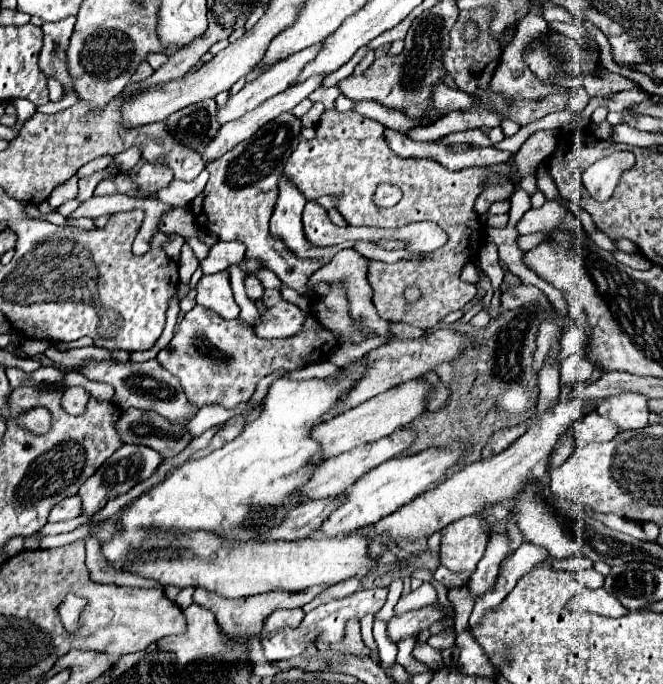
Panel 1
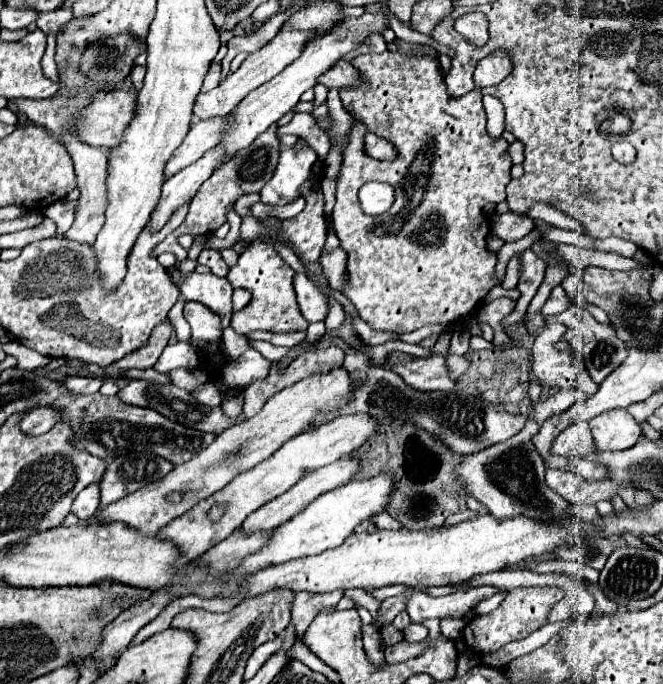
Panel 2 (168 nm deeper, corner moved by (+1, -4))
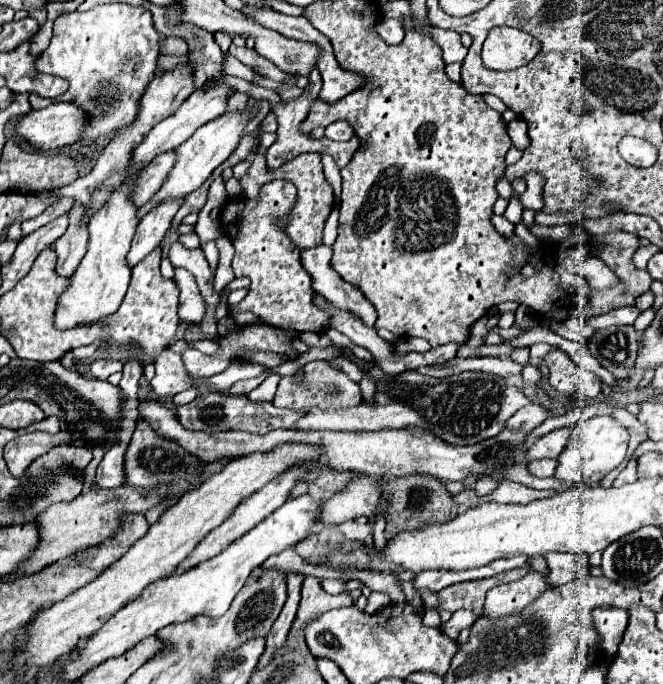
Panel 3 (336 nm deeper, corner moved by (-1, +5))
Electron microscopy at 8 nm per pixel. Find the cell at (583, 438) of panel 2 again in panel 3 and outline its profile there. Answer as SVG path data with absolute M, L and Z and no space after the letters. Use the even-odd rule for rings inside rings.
M559 428L549 432L547 436L535 440L529 448L527 448L527 462L539 460L539 458L557 458L563 450L563 446L567 444L567 438L571 434L571 428Z

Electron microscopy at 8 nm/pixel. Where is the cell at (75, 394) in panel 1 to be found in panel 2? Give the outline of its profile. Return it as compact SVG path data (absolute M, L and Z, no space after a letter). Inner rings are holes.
M47 405L47 407L37 407L37 409L27 411L21 421L21 429L29 435L41 435L61 421L63 421L63 409L61 407L53 409Z

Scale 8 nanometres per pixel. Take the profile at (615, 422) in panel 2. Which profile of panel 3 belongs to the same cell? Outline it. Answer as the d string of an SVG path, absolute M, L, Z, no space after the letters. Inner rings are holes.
M611 416L579 420L569 436L567 446L557 458L557 468L553 478L567 484L569 488L599 484L611 470L615 470L623 462L627 452L627 440L629 440L627 430L619 422L615 422Z

